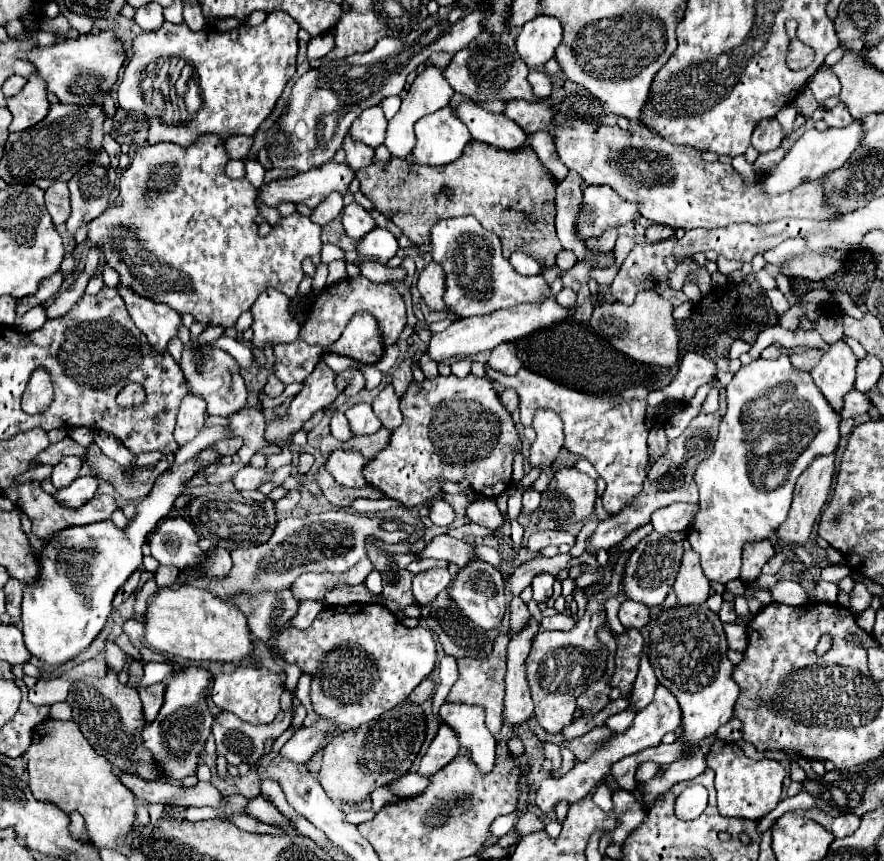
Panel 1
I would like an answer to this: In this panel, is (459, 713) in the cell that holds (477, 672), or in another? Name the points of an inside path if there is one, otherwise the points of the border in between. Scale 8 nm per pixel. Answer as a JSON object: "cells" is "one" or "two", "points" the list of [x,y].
{"cells":"two","points":[[447,701],[449,703],[464,703],[483,706],[483,709],[485,709],[486,728],[491,733],[496,735]]}

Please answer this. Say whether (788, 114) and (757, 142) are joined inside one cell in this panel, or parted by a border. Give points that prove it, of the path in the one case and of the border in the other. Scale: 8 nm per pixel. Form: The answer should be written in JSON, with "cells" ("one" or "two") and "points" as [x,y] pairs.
{"cells":"two","points":[[776,117],[778,119],[778,122],[780,122],[780,124],[784,127],[784,130],[789,132]]}

